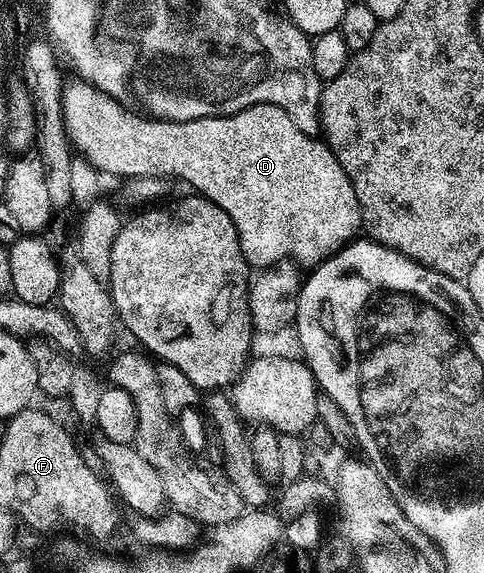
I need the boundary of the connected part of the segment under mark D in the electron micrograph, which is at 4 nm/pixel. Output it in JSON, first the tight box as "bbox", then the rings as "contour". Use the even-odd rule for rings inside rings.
{"bbox":[63,84,360,267],"contour":[[[68,84],[63,90],[64,126],[78,156],[93,163],[93,167],[106,176],[108,173],[111,177],[126,179],[176,177],[192,185],[198,196],[217,203],[217,207],[233,219],[248,266],[266,267],[274,261],[290,259],[300,266],[314,267],[348,244],[358,234],[355,232],[360,232],[357,195],[341,163],[337,163],[329,146],[319,137],[305,135],[281,107],[254,105],[233,115],[192,121],[142,121],[126,113],[106,92],[94,93],[91,87],[79,85]]]}

